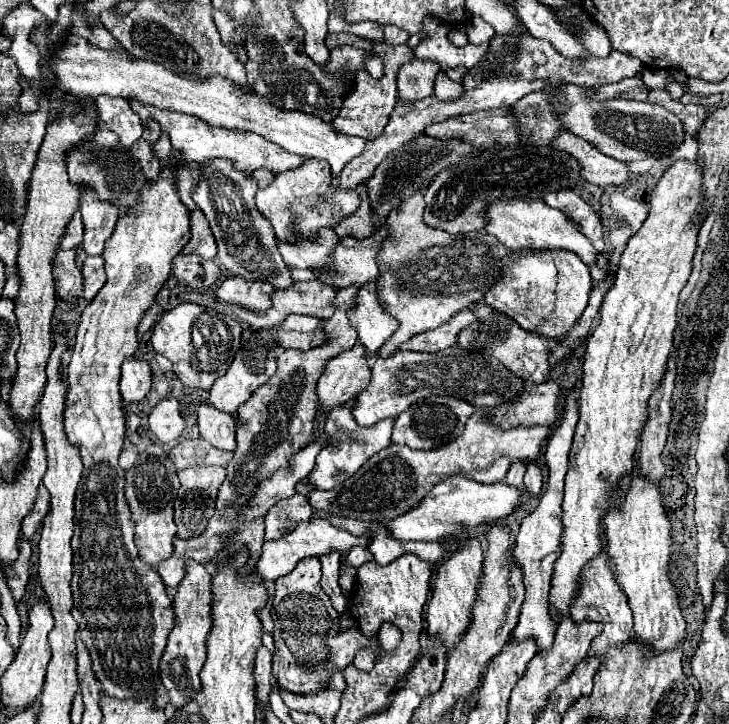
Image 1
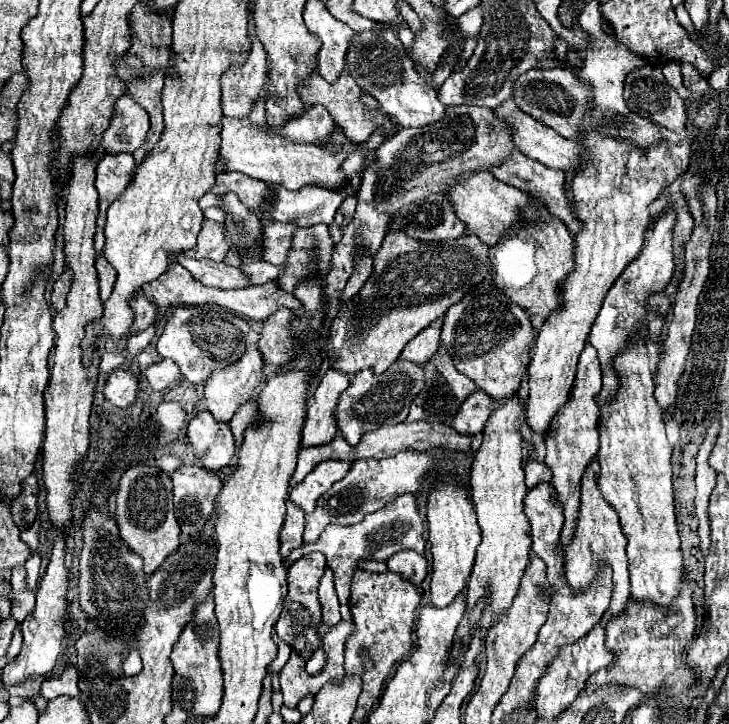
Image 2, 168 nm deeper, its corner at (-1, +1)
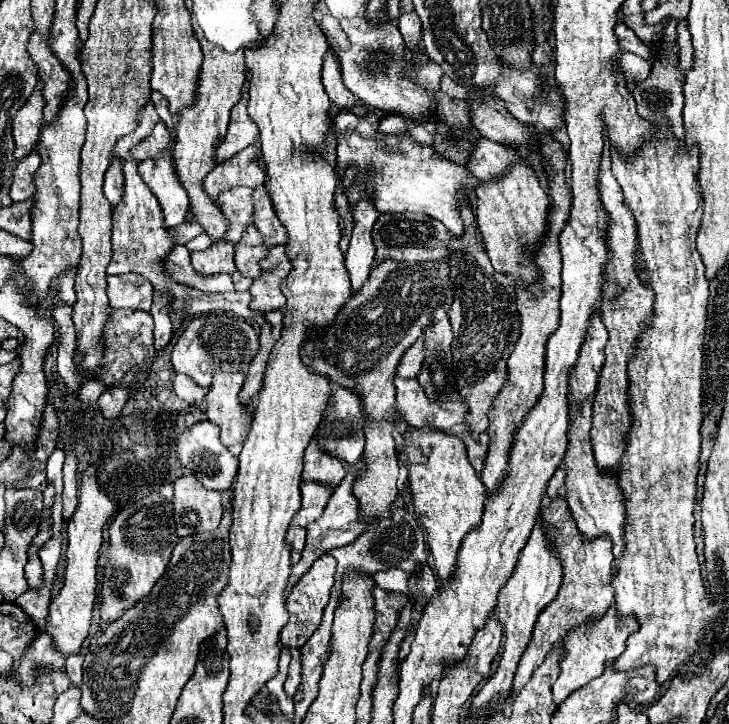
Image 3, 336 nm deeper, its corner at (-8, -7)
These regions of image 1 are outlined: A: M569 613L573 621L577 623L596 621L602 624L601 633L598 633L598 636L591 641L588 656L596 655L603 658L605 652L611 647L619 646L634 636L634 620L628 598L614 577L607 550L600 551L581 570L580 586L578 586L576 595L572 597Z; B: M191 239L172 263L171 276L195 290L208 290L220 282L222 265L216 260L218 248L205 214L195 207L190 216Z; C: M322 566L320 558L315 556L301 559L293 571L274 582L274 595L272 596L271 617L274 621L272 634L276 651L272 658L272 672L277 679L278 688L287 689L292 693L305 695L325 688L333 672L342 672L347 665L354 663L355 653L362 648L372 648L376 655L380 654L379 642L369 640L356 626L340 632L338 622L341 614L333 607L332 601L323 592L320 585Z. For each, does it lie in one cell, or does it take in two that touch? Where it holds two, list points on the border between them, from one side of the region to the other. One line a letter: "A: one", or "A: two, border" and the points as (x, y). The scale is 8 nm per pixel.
A: one
B: two, border (181, 252), (196, 253), (203, 259), (215, 258)
C: one

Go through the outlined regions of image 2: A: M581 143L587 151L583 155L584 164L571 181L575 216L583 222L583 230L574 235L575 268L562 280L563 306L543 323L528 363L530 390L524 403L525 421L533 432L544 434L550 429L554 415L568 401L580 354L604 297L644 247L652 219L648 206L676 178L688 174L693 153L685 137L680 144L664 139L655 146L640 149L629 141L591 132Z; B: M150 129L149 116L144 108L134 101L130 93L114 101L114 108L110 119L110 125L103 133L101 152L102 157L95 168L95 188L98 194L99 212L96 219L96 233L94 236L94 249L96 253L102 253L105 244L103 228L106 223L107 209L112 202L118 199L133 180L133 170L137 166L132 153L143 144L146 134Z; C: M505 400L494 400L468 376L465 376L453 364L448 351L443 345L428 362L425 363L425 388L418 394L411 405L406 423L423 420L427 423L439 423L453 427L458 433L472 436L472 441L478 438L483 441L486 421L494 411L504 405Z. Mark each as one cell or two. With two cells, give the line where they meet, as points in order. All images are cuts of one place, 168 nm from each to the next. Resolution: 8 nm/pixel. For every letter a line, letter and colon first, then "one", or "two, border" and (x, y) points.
A: one
B: two, border (102, 153), (127, 152), (131, 154)
C: two, border (476, 388), (459, 406), (455, 416), (450, 421), (451, 426)

